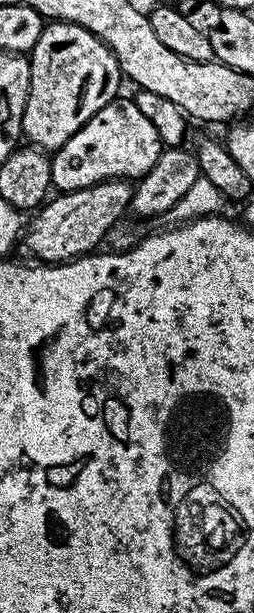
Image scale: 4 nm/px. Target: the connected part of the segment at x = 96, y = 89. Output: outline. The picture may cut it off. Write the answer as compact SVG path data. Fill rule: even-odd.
M50 21L28 55L31 88L23 112L23 135L37 149L56 152L99 108L120 94L123 75L111 48L89 29L73 22Z

